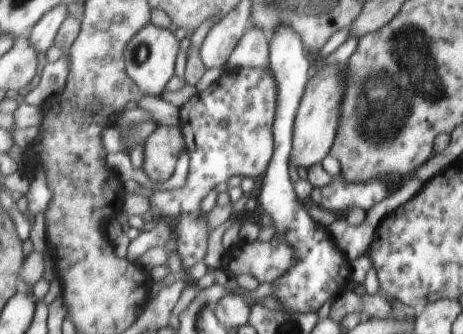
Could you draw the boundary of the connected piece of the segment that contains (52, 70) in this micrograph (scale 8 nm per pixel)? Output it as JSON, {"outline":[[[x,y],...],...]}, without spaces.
{"outline":[[[64,50],[62,56],[54,62],[46,63],[40,75],[37,87],[24,96],[27,104],[41,106],[48,98],[64,92],[70,76],[69,50]]]}

